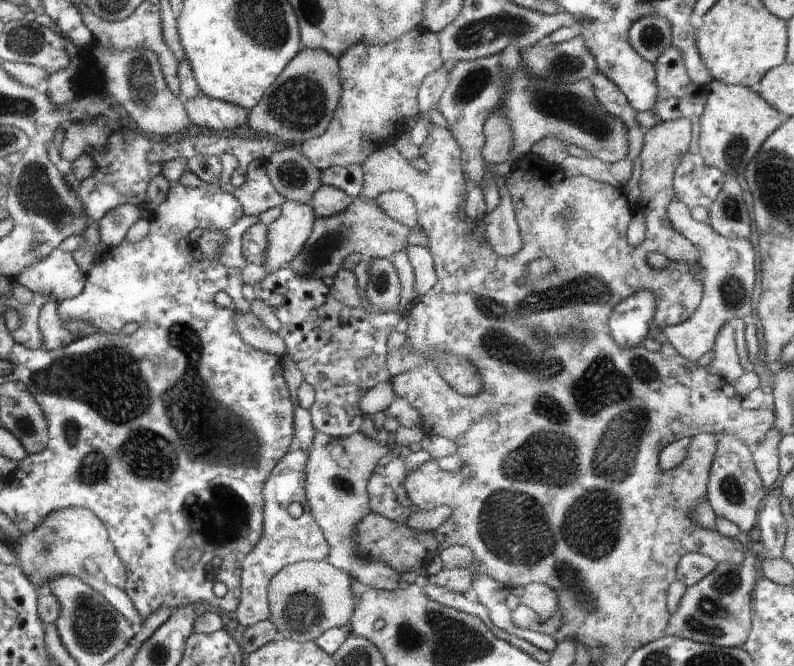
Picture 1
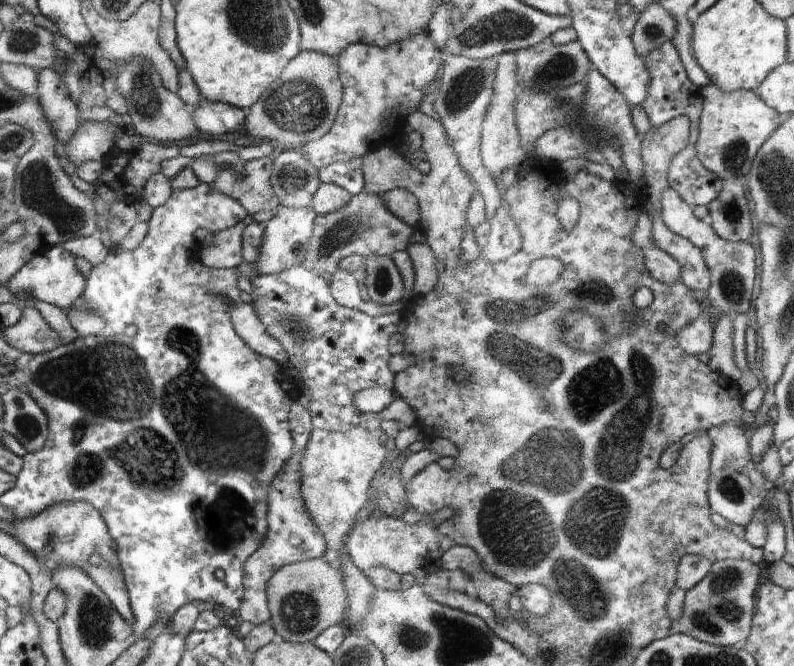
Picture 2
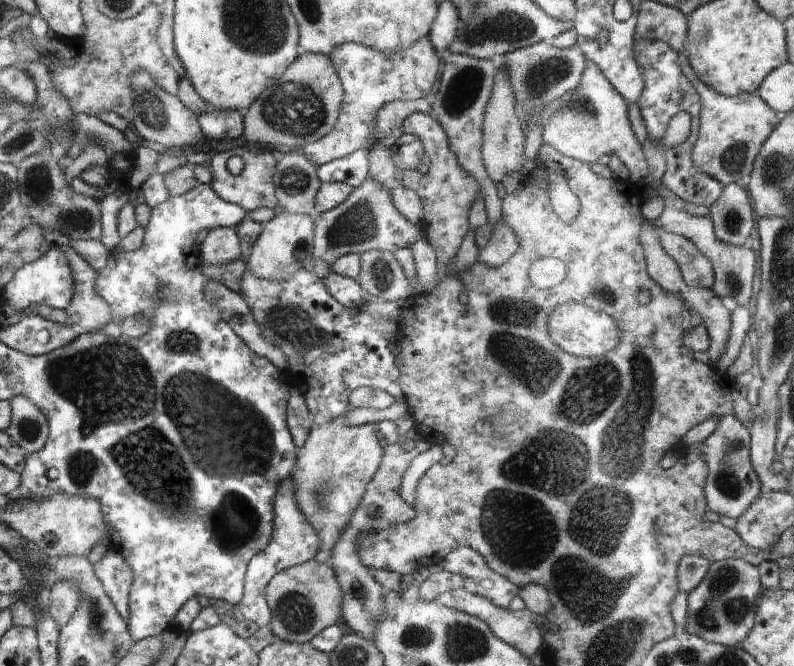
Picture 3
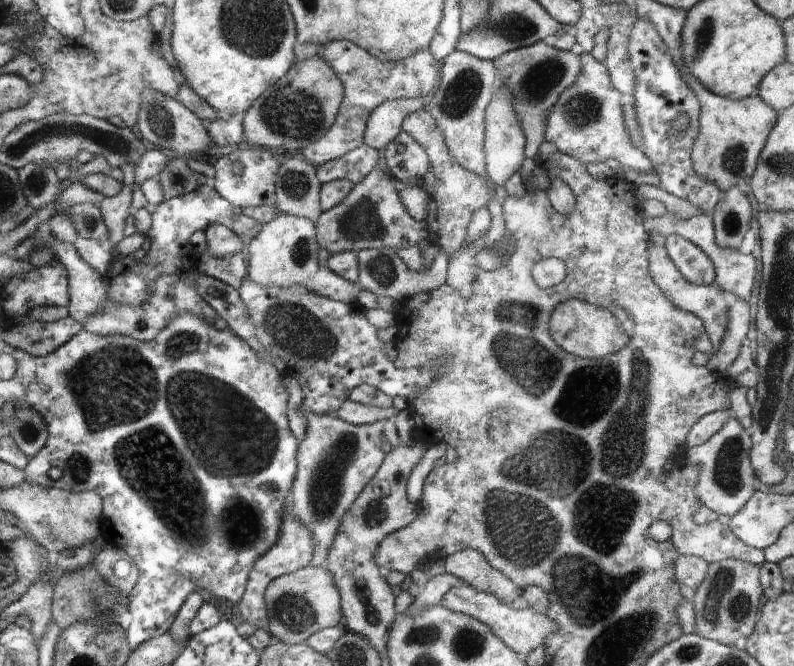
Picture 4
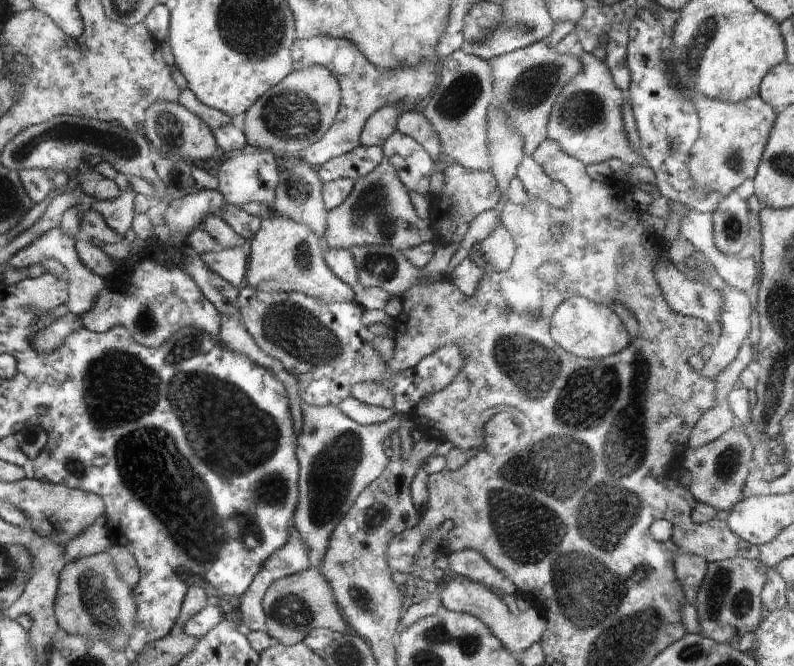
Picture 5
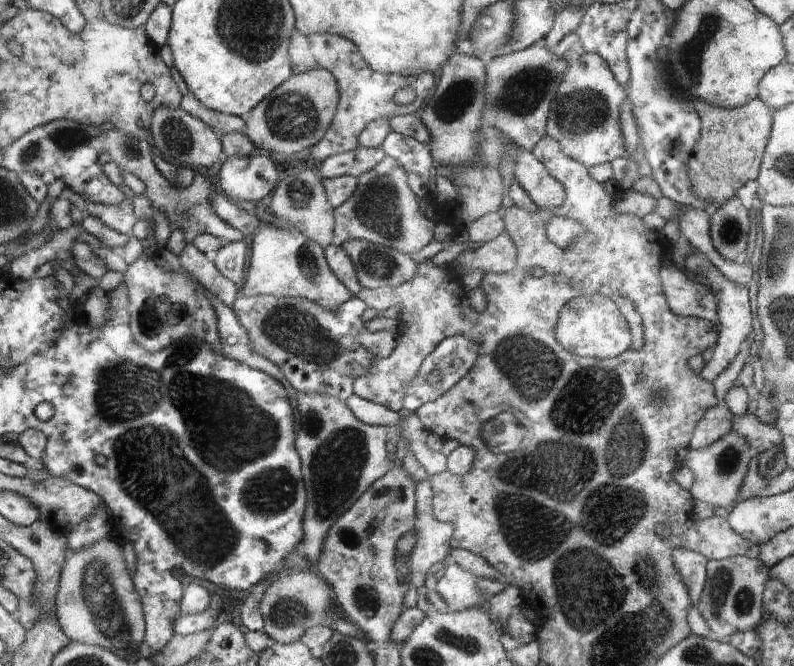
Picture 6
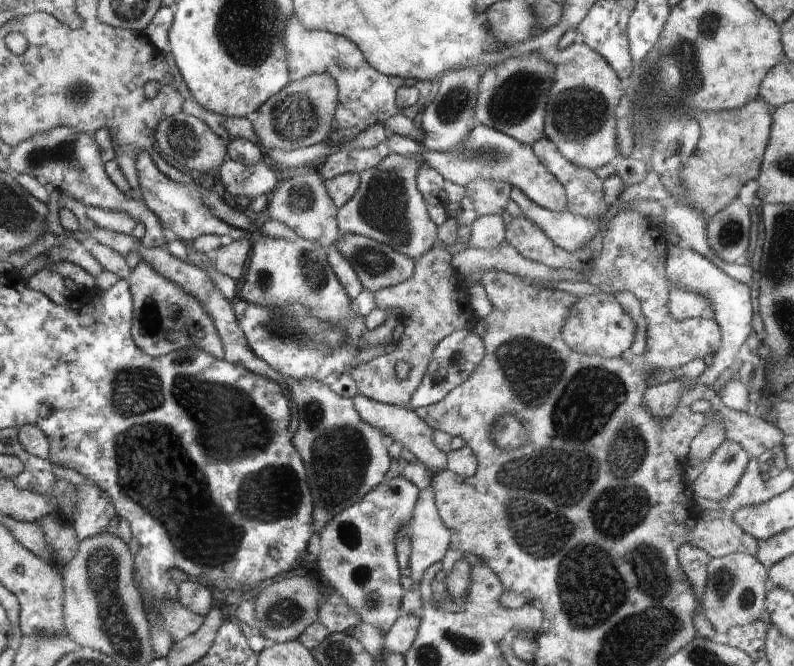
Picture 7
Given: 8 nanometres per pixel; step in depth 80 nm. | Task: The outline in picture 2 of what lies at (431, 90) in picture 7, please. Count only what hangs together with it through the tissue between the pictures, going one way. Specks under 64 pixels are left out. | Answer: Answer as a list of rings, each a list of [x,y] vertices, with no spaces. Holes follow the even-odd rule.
[[[423,31],[404,41],[396,40],[396,44],[386,48],[354,43],[342,50],[336,59],[337,65],[342,66],[341,82],[346,82],[346,102],[341,102],[342,118],[338,118],[338,126],[329,130],[330,134],[300,148],[309,162],[319,169],[356,157],[364,158],[371,150],[382,146],[392,136],[392,120],[418,110],[420,94],[424,96],[426,84],[436,78],[442,66],[442,54],[436,42]]]

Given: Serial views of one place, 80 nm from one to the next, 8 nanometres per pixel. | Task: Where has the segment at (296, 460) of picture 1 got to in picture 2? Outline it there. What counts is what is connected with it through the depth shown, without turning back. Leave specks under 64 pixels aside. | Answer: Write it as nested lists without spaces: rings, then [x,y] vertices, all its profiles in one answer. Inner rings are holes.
[[[299,454],[290,457],[289,462],[271,483],[268,508],[269,532],[261,548],[248,558],[248,562],[244,566],[245,594],[241,608],[238,610],[242,621],[246,620],[246,622],[259,625],[264,624],[271,617],[266,587],[273,572],[298,561],[323,558],[325,550],[328,548],[325,535],[322,534],[317,523],[310,518],[302,498],[302,457],[303,455]]]

